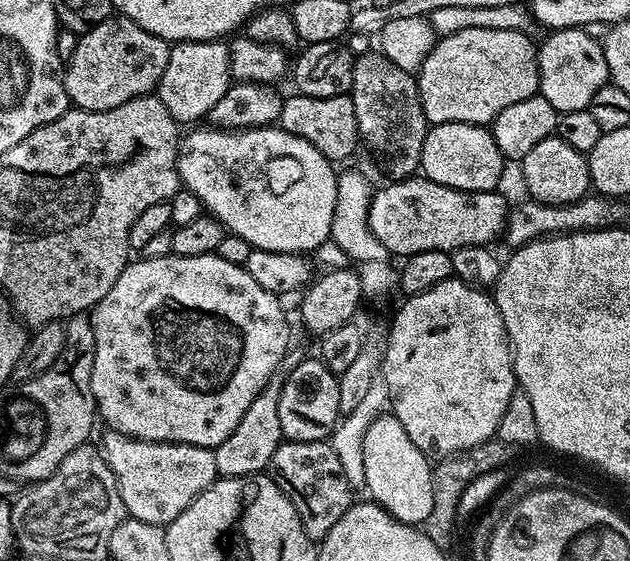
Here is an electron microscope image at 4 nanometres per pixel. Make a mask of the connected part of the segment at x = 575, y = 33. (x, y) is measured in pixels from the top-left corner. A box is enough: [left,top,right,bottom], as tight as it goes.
[537,27,611,115]

